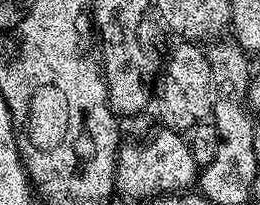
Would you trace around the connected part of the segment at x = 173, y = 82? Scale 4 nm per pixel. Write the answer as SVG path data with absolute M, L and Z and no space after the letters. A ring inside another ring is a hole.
M178 41L167 64L167 80L158 77L153 86L152 107L160 122L168 130L190 131L197 123L206 121L212 112L213 76L210 75L206 51L193 42Z

